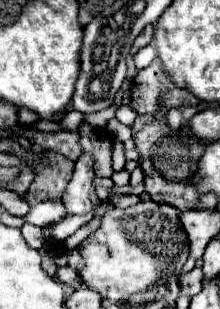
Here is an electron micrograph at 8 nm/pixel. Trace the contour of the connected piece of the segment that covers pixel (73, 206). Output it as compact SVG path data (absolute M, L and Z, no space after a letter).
M82 124L80 128L82 134L82 148L84 154L76 160L76 168L74 168L74 176L68 182L64 196L62 196L62 204L68 208L70 214L84 214L92 210L92 202L90 202L90 188L92 188L92 180L94 180L94 168L92 168L92 144L90 144L90 134L92 134L92 126L90 124Z

